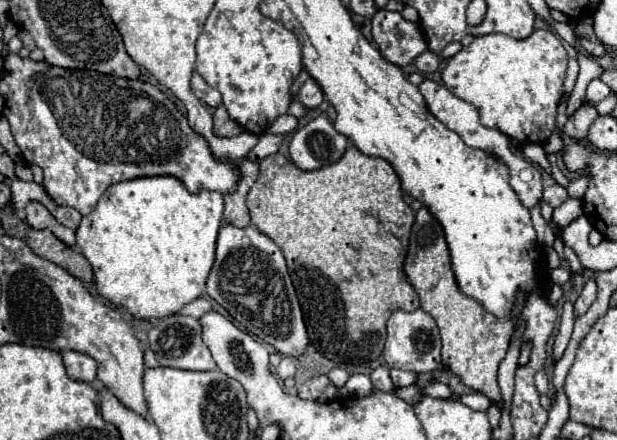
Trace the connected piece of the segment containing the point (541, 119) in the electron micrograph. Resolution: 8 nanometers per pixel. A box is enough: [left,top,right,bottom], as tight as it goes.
[442,29,568,145]

